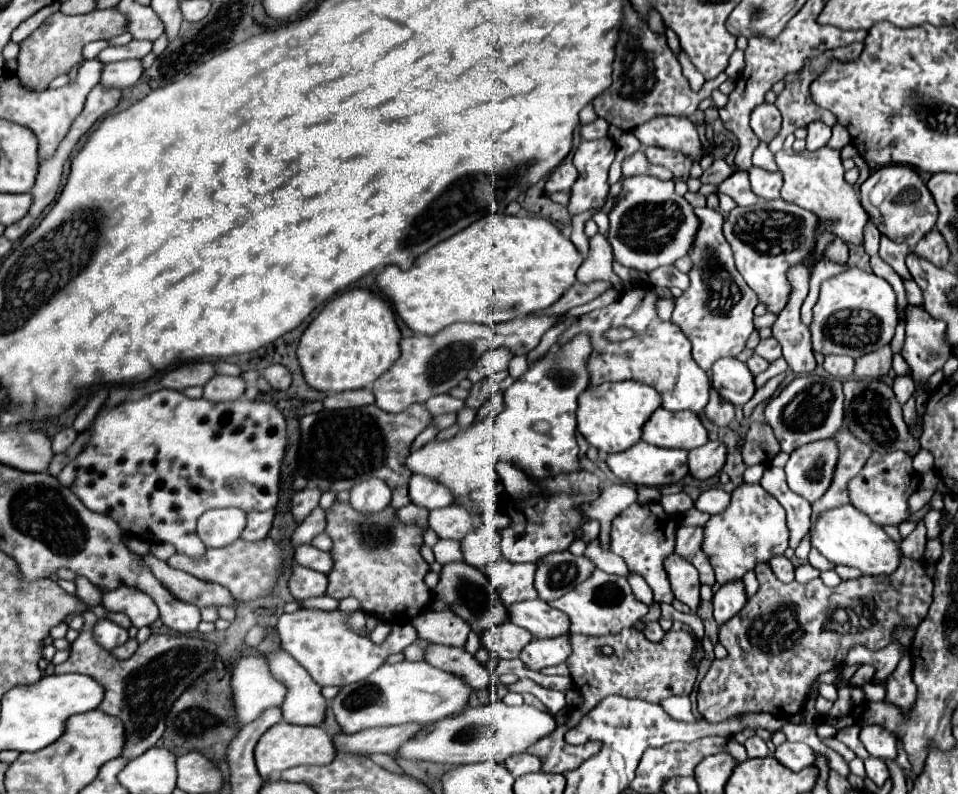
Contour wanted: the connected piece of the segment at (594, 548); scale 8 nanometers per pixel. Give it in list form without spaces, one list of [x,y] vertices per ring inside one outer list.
[[[598,540],[592,542],[592,544],[588,544],[586,556],[592,558],[594,564],[596,564],[600,570],[606,570],[606,572],[610,572],[610,574],[618,574],[618,576],[624,576],[624,578],[628,578],[628,574],[630,574],[626,562],[624,562],[622,558],[618,558],[616,554],[602,550],[602,548],[598,546]]]

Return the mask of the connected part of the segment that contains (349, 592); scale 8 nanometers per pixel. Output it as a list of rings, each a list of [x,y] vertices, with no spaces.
[[[340,500],[326,510],[326,522],[326,534],[334,542],[334,568],[328,574],[328,596],[336,600],[354,596],[364,612],[376,614],[388,624],[394,624],[394,620],[410,622],[426,610],[432,602],[432,592],[424,584],[430,566],[420,556],[424,542],[422,528],[400,522],[392,506],[386,506],[378,514],[362,514]]]

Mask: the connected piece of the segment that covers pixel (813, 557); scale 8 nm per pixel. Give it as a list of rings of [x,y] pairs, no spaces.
[[[810,550],[810,556],[808,556],[808,562],[814,566],[814,568],[818,568],[818,570],[832,570],[834,568],[834,564],[830,562],[830,560],[826,560],[822,554],[818,554],[818,550]]]

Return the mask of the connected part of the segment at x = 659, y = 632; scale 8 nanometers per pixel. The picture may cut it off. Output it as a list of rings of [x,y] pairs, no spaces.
[[[658,621],[642,622],[642,634],[648,638],[648,640],[660,640],[666,632],[661,628]]]

